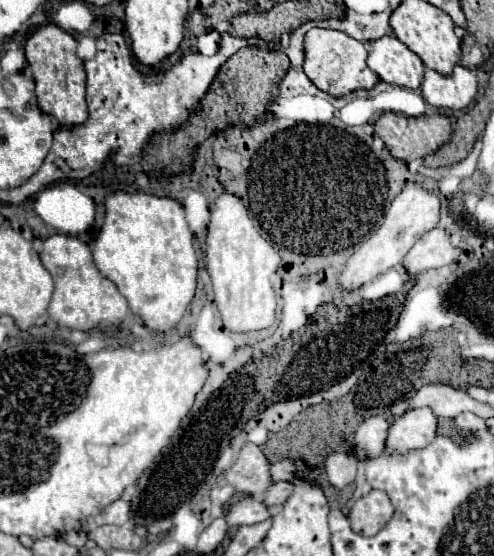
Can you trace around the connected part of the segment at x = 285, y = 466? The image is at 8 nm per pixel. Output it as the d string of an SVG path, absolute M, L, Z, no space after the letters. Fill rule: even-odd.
M284 459L284 461L278 461L278 463L272 463L272 479L274 479L274 483L278 483L278 481L294 481L294 477L296 477L294 461Z

